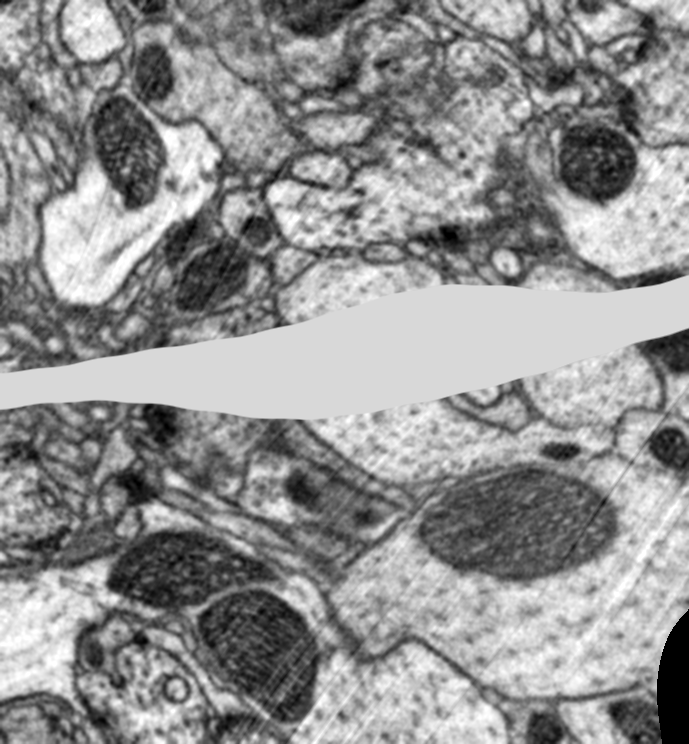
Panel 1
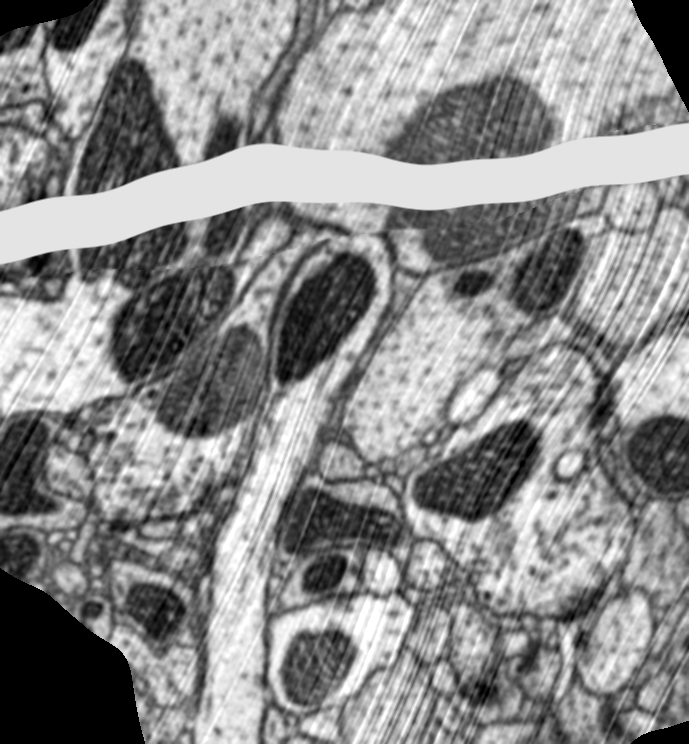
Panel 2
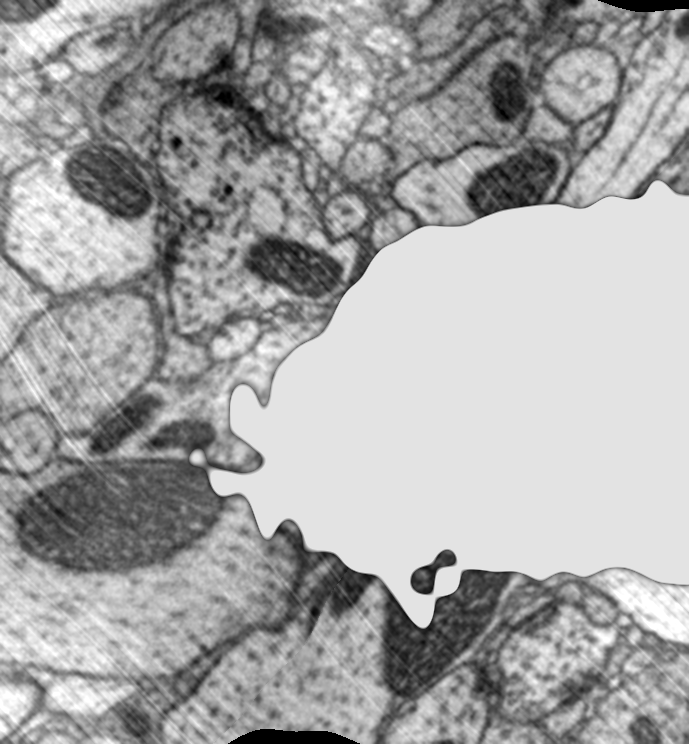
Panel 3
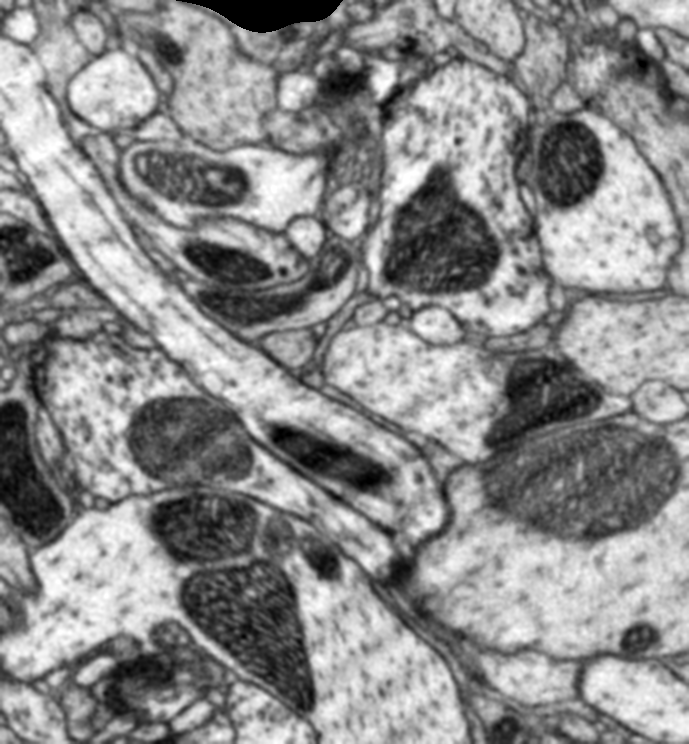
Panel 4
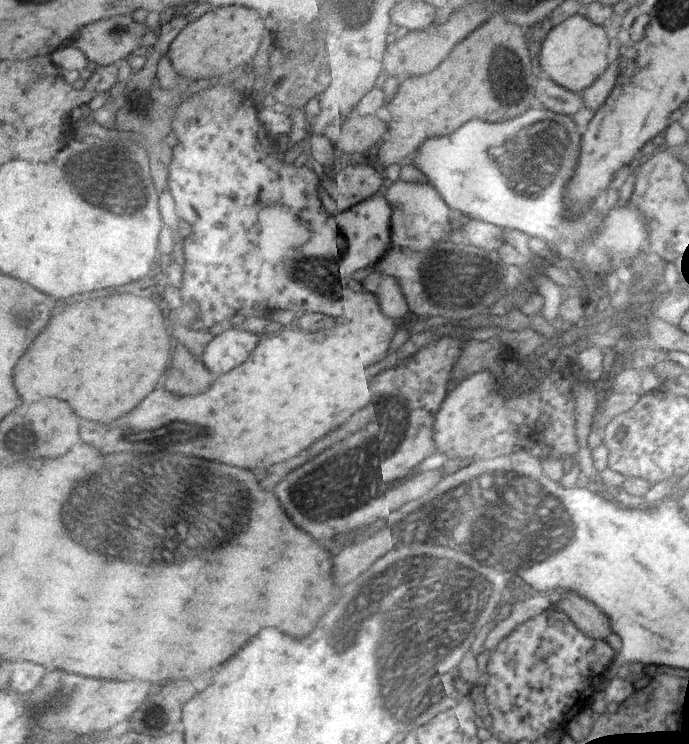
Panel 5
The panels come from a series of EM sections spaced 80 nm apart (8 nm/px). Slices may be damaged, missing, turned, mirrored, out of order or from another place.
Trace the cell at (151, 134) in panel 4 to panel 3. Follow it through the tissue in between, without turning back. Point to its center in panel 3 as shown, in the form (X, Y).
(542, 125)

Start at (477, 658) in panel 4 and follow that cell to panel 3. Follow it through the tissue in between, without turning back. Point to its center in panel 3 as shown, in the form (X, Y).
(90, 697)

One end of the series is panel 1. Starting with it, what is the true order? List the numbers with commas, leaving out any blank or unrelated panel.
1, 5, 3, 2, 4

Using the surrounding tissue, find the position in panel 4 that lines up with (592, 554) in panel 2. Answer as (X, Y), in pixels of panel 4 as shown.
(494, 102)

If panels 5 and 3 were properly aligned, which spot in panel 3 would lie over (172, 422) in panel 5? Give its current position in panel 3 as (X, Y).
(160, 426)

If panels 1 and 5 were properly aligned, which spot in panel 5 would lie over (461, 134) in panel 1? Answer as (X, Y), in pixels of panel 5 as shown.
(239, 185)

